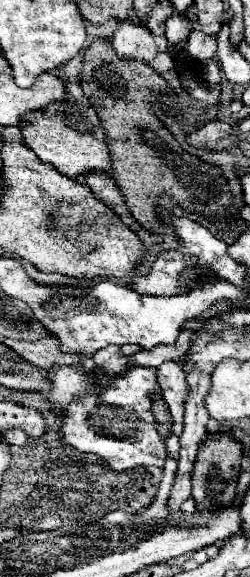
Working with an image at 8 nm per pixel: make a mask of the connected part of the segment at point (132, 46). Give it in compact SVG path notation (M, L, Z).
M132 22L120 24L120 28L112 36L112 48L118 56L124 56L126 60L142 60L146 64L152 64L158 54L150 30L134 26Z

